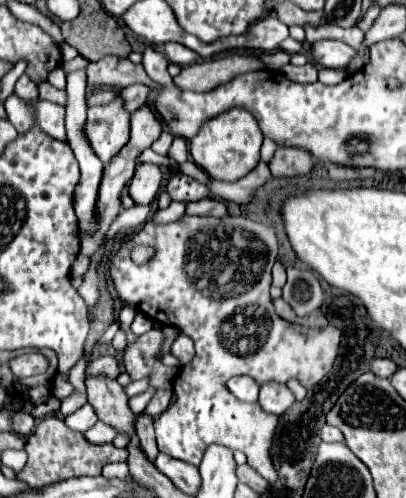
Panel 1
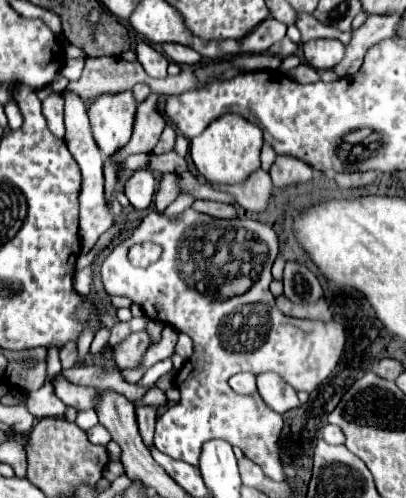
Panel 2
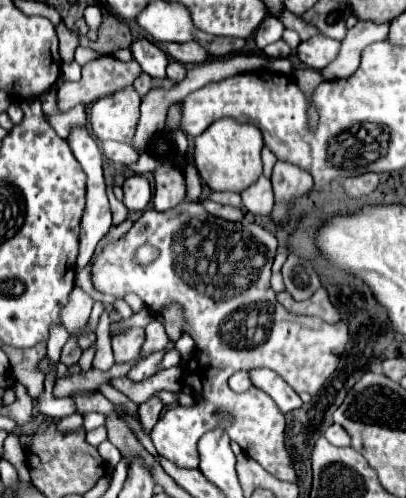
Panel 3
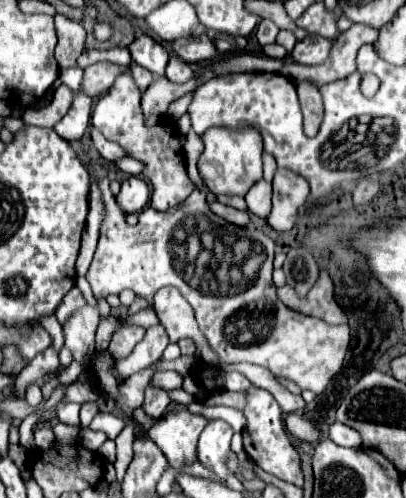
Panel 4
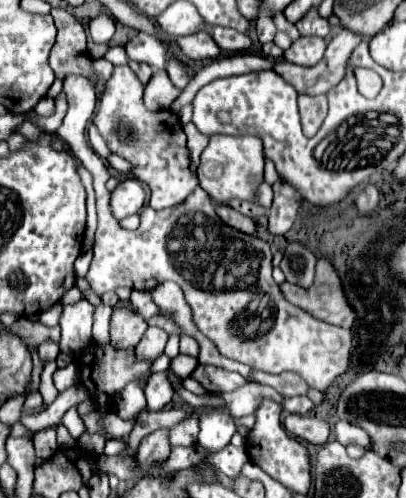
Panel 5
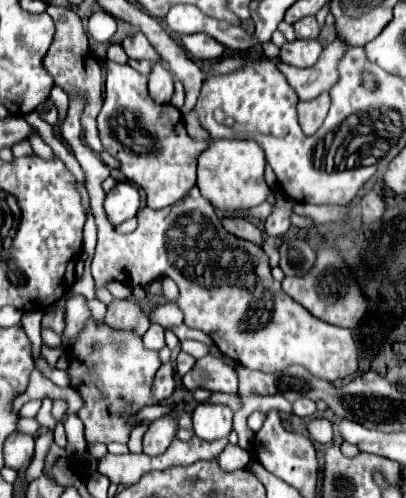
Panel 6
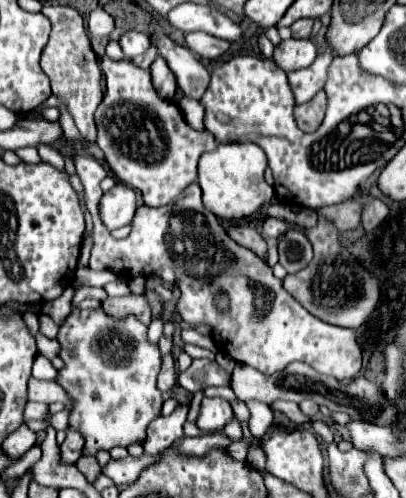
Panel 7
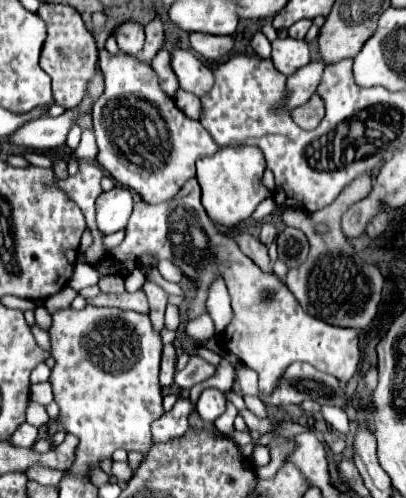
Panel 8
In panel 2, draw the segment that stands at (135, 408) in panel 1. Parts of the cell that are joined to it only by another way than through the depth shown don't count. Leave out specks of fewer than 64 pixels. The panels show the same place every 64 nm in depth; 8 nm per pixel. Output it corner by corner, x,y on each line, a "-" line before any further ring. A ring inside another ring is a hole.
150,388
148,390
148,394
140,400
140,402
136,402
136,406
148,406
148,404
158,404
158,406
166,406
166,402
168,402
168,398
166,398
166,394
164,392
160,392
160,388

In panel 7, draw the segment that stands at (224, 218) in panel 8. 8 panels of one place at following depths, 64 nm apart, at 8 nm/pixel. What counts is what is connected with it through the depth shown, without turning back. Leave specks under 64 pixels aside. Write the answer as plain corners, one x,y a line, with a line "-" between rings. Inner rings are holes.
218,144
216,150
206,152
198,160
198,184
202,188
204,206
224,220
238,220
252,216
264,202
274,198
274,188
264,182
266,154
256,144

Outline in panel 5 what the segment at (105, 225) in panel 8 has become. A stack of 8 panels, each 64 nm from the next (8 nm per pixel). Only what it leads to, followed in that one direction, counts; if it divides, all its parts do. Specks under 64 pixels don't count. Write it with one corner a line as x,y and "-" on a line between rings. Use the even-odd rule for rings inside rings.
136,178
120,182
110,194
110,210
116,216
116,220
138,214
142,206
144,206
144,190

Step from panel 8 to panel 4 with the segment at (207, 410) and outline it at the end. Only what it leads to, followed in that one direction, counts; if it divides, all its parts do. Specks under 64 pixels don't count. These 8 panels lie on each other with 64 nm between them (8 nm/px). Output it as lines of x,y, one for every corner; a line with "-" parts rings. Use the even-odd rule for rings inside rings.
210,420
198,440
198,460
210,468
222,482
228,476
226,456
230,452
230,438
234,430
224,420

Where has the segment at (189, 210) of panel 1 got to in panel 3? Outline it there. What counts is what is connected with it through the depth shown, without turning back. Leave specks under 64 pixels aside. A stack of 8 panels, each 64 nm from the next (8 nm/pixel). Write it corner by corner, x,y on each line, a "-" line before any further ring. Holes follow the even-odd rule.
204,200
202,204
210,214
214,214
218,218
224,218
224,220
230,220
230,222
240,222
244,218
244,212
240,208
222,206
222,204
216,204
216,202
210,202
210,200

